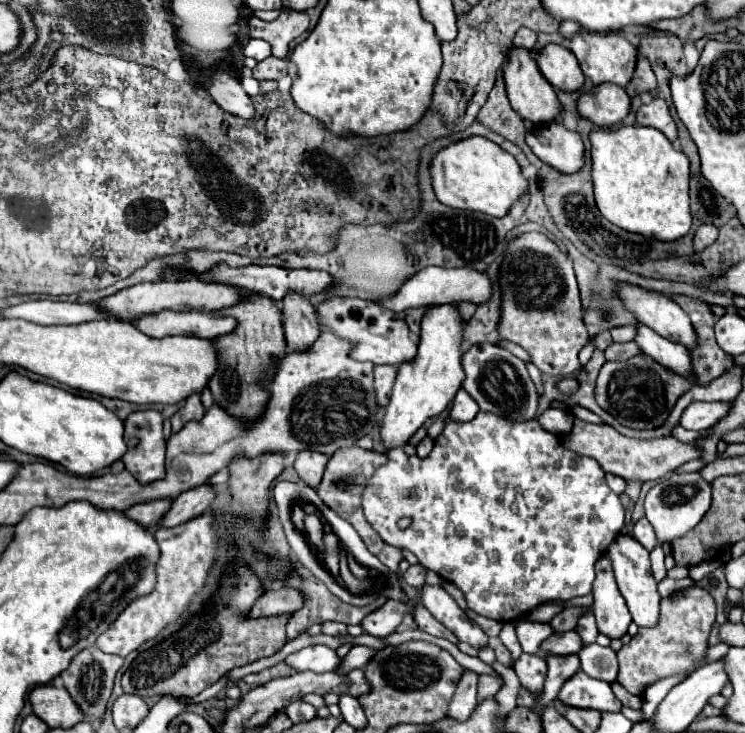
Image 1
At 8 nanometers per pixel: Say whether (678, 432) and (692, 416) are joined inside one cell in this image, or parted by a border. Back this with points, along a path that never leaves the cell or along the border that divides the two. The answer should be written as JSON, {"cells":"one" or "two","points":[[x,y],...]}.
{"cells":"two","points":[[680,425],[688,430],[710,430]]}

